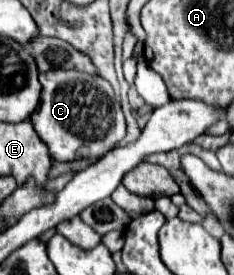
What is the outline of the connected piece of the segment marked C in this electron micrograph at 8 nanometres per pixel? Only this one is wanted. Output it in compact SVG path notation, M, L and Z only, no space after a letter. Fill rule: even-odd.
M48 71L40 75L42 97L40 107L32 113L32 125L40 139L48 145L52 159L78 161L102 159L126 135L126 121L120 101L112 85L98 77L80 71Z

